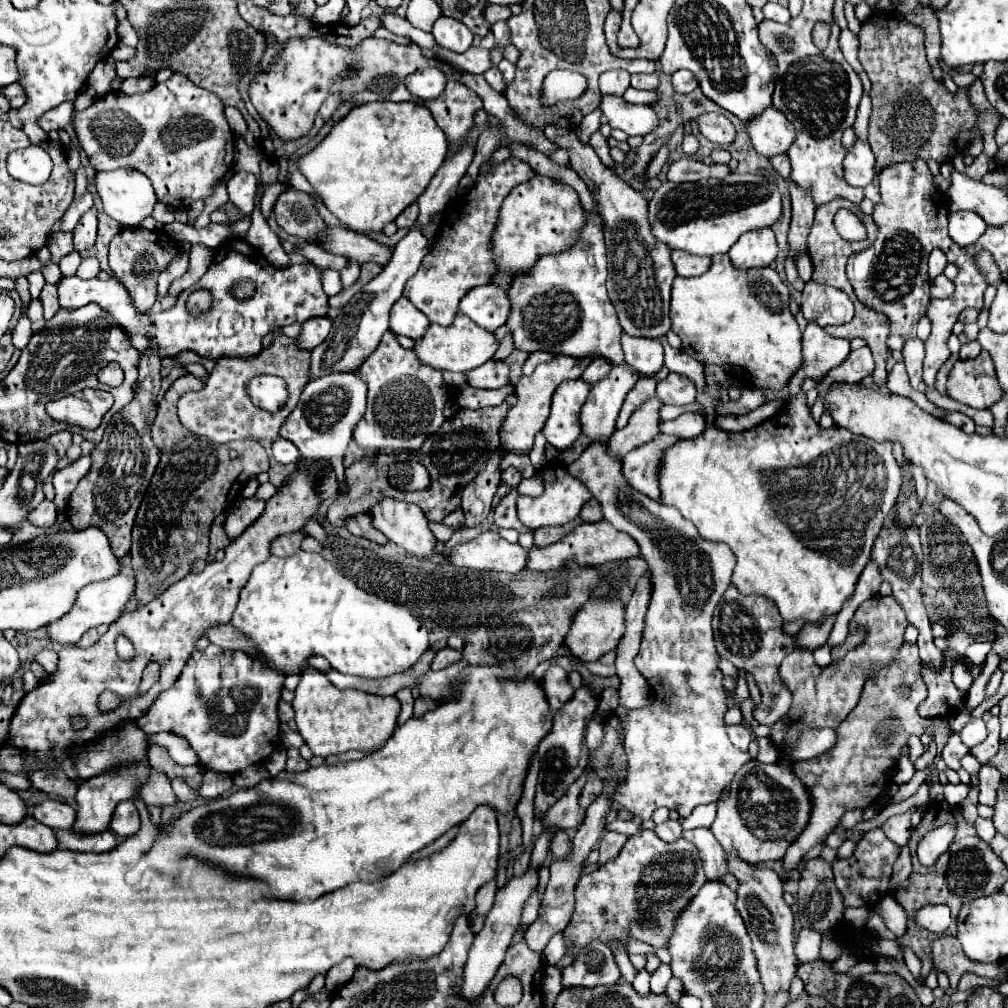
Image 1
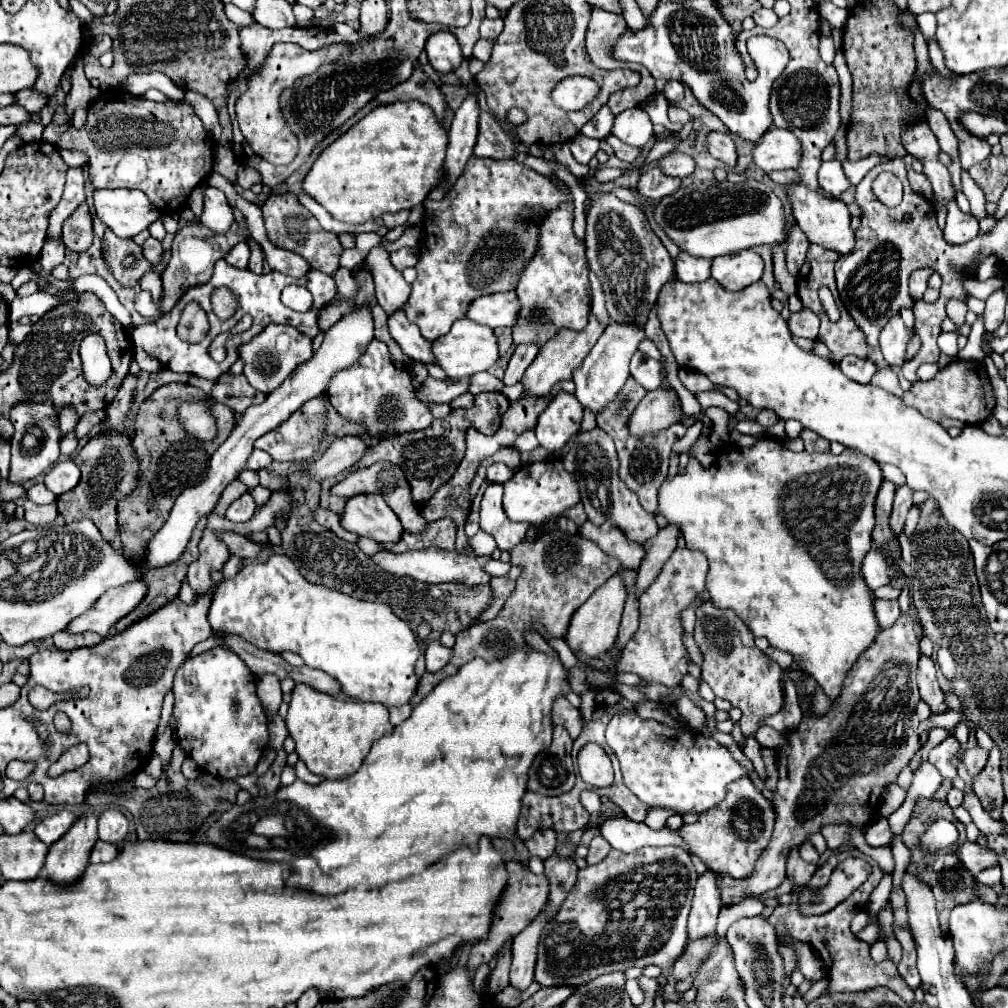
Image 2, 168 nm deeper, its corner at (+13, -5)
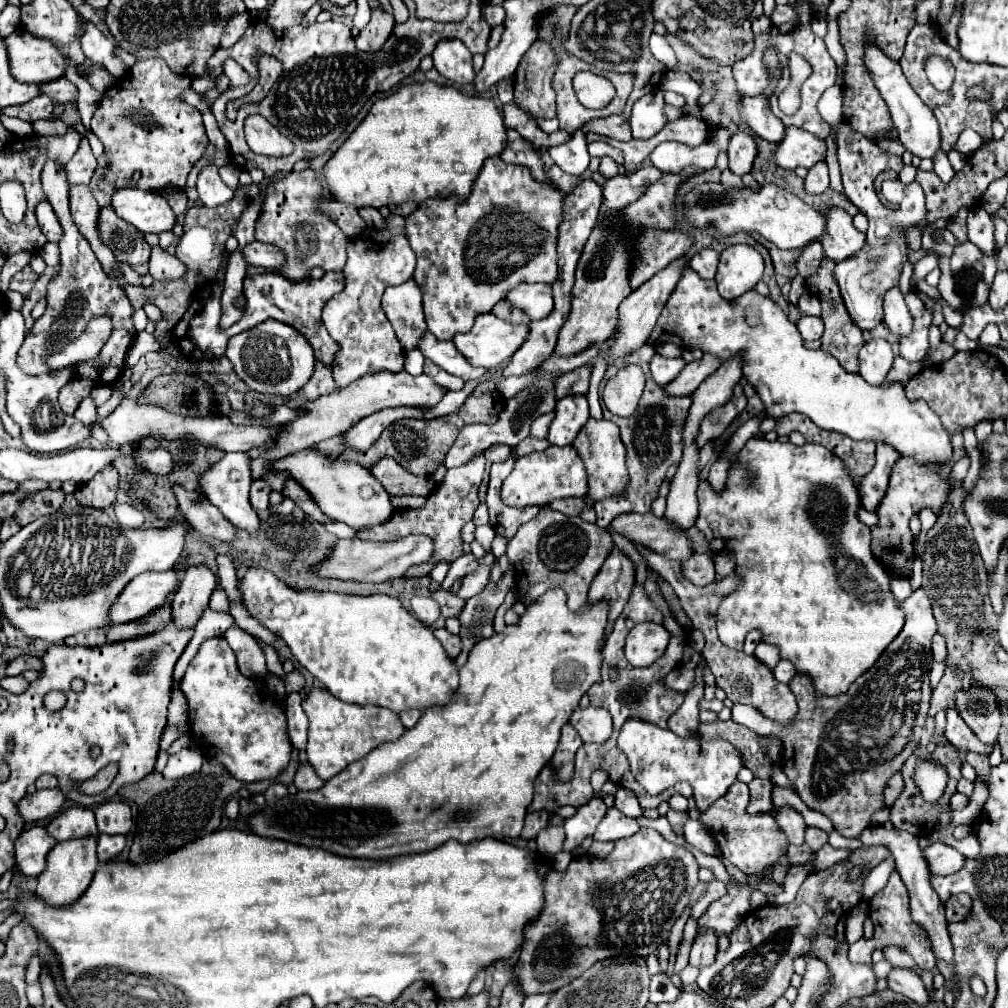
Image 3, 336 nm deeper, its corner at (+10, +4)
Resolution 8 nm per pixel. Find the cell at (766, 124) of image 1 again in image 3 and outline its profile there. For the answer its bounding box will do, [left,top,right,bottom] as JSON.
[775,126,827,170]

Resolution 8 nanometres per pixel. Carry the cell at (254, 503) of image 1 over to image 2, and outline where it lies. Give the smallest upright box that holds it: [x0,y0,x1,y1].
[226,493,256,523]

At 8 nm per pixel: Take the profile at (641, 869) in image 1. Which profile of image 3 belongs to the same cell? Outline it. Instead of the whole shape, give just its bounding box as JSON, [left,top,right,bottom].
[513,828,699,996]

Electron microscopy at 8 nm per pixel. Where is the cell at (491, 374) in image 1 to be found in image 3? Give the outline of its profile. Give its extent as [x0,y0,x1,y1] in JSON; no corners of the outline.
[251,372,447,480]

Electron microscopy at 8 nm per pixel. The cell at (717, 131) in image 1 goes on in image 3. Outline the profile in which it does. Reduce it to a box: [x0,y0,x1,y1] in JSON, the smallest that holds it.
[729,132,757,176]

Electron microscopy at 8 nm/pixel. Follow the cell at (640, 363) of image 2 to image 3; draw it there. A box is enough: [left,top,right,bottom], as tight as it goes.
[651,354,685,386]

